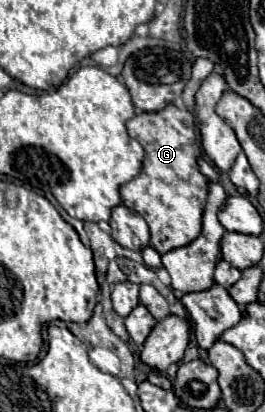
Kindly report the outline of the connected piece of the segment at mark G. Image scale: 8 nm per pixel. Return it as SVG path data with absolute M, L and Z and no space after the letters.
M175 105L157 113L139 113L127 121L127 131L145 149L141 173L121 187L123 205L137 211L151 229L151 247L161 255L189 245L201 233L201 217L207 201L209 181L199 171L195 155L199 153L195 139L193 115Z

